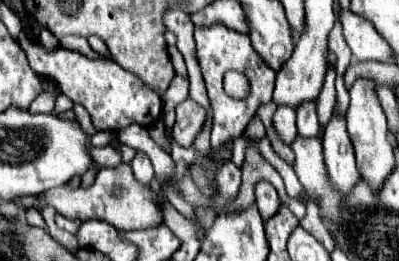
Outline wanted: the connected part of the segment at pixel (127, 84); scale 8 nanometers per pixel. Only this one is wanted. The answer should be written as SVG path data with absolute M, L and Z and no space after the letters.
M24 33L18 35L16 41L22 45L22 51L30 61L30 67L38 75L54 81L60 87L60 91L66 97L70 97L74 103L80 103L82 107L86 107L86 111L92 117L92 123L98 129L120 131L130 123L150 127L154 121L160 119L160 111L162 111L160 97L152 93L148 87L144 87L132 73L124 71L118 63L108 59L90 59L78 51L70 51L62 47L48 51L42 43L38 43L36 39Z

